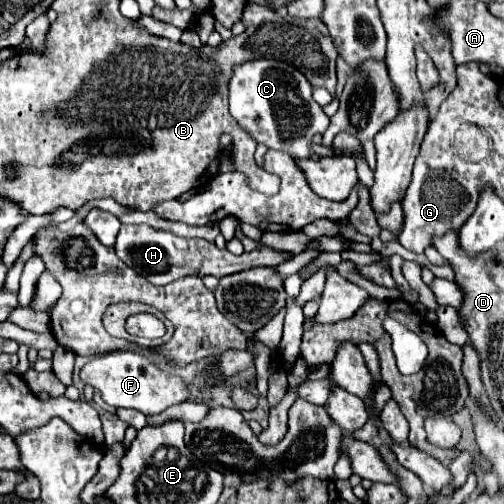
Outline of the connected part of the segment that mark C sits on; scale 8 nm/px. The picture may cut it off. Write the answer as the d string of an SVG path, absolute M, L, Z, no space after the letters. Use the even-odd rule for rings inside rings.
M267 58L249 60L233 68L229 80L229 110L259 144L297 158L307 158L311 154L311 138L323 134L329 126L329 116L311 98L311 86L305 76L285 62Z

